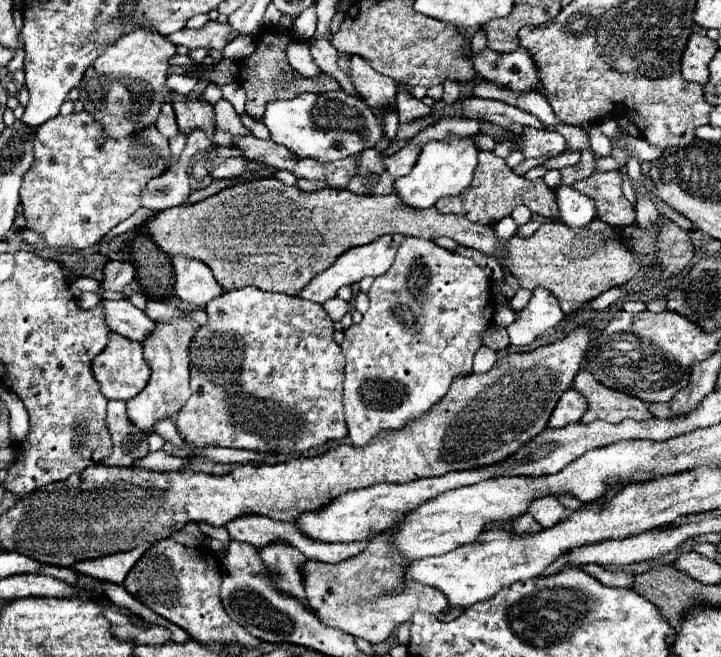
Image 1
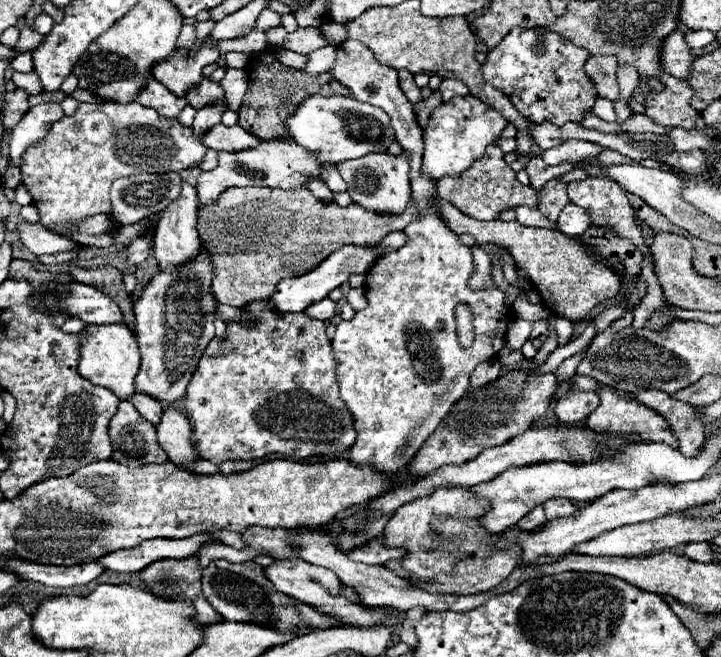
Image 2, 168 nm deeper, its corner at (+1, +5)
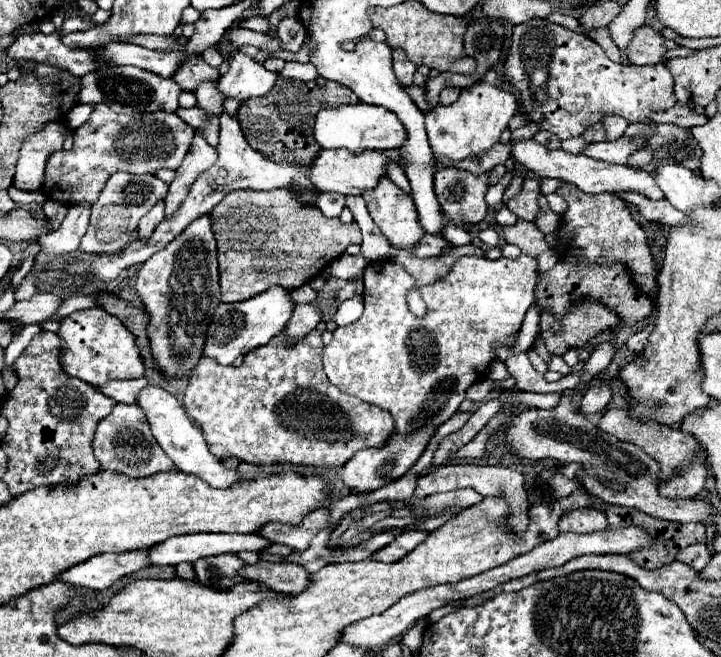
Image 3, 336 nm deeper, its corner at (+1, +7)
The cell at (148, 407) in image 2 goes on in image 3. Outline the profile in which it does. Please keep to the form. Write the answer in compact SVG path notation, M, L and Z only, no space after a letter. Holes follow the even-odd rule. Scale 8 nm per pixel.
M146 377L140 379L128 379L128 381L112 381L112 383L104 383L98 385L96 389L104 395L108 395L110 399L118 401L118 403L134 403L136 399L136 391L140 391L142 387L146 387L148 381Z

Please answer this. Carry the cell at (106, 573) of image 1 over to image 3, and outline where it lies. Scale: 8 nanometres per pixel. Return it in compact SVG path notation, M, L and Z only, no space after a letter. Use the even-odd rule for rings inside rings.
M256 533L250 535L180 535L166 539L164 543L150 547L150 559L154 565L178 565L182 561L194 563L202 557L240 553L240 551L264 551L272 545Z

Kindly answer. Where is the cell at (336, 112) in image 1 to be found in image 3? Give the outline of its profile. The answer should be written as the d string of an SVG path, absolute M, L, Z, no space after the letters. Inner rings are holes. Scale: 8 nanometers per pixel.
M368 103L356 105L340 105L334 109L322 109L316 115L316 141L322 149L348 149L348 151L364 151L364 149L396 149L406 141L406 129L398 121L396 113Z

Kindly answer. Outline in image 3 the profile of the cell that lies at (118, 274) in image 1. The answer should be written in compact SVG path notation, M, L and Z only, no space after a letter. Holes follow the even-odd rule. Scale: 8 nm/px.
M164 201L156 203L152 207L152 211L148 211L142 219L140 219L140 225L138 225L138 239L148 239L148 235L156 229L156 225L164 219Z

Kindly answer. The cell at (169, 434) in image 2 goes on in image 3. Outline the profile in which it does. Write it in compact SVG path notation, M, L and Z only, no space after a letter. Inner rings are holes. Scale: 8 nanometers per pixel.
M148 385L144 387L138 395L136 395L136 405L144 409L146 419L150 423L152 435L156 437L158 445L164 449L164 453L174 461L174 465L184 471L184 473L192 473L198 475L200 479L204 479L210 487L216 489L230 489L240 481L246 481L246 477L238 471L238 469L226 469L222 465L222 461L210 453L210 447L202 435L202 431L194 425L194 421L186 415L184 407L178 403L178 399L174 395L170 395L166 389L156 387L156 385Z

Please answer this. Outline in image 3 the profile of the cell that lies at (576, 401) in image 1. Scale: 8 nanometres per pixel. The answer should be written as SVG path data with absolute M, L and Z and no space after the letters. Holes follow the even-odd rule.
M592 385L582 397L580 411L582 413L600 413L606 409L610 399L612 399L612 387L610 385Z

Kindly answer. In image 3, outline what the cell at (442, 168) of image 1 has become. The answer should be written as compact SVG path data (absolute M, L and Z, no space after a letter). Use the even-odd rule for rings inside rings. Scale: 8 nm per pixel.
M478 81L476 85L462 89L456 103L446 107L438 105L432 113L426 115L426 131L434 157L436 159L448 157L452 161L462 161L466 157L490 149L494 143L500 141L500 133L508 127L516 109L518 109L518 101L514 93L502 89L500 85Z

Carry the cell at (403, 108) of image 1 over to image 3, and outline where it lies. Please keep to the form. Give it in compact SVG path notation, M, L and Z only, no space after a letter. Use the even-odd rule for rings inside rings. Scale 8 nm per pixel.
M394 47L392 49L392 69L394 69L394 75L398 77L398 81L404 87L412 85L412 77L414 77L416 65L410 63L410 59L404 55L404 51L400 47Z

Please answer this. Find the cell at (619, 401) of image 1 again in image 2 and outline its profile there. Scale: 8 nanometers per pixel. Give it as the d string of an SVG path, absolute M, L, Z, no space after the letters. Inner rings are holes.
M600 387L598 391L600 405L586 417L586 425L594 429L610 429L618 433L632 433L632 441L666 441L668 445L676 445L676 437L668 429L668 423L652 409L642 405L632 397L622 397L608 387Z

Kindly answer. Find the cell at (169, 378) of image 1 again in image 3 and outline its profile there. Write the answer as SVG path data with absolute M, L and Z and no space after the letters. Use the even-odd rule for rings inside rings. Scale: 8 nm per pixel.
M212 213L192 221L174 241L162 251L142 263L136 277L136 291L140 293L146 313L150 315L148 337L152 355L162 373L182 379L188 375L196 361L200 361L200 347L204 347L204 331L220 305L216 239L210 223Z

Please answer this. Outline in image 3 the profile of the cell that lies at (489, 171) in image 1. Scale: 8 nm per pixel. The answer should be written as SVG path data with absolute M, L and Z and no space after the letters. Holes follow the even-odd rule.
M456 169L434 173L434 193L440 209L452 223L474 225L486 217L484 195L488 191L488 175L472 175Z

